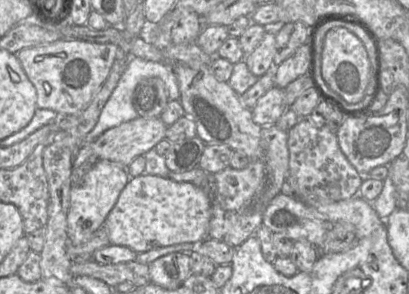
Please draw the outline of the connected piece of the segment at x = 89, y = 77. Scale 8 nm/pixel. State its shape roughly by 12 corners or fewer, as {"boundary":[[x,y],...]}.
{"boundary":[[60,39],[16,56],[37,108],[73,115],[118,46]]}

